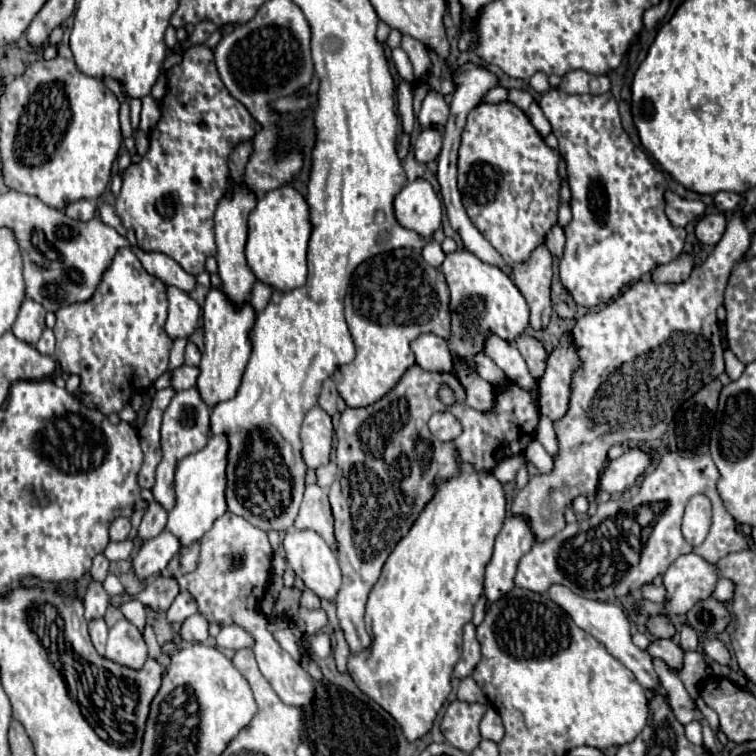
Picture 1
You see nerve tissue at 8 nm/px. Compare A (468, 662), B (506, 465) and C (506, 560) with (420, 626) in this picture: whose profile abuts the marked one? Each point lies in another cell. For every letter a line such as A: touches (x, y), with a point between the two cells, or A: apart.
A: touches (461, 648)
B: touches (498, 480)
C: touches (492, 553)

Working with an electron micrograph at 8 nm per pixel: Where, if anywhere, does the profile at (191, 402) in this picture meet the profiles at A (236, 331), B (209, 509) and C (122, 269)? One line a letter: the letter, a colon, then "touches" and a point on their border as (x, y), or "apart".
A: touches (202, 397)
B: touches (175, 468)
C: apart

